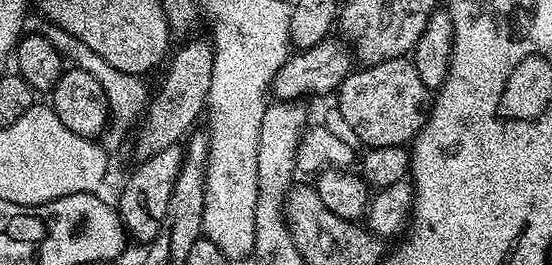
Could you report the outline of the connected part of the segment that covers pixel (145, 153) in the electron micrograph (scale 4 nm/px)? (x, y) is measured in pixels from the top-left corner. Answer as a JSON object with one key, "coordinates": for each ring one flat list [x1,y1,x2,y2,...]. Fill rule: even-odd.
{"coordinates":[[194,39,182,49,175,50,166,77,156,94,151,96,140,126,137,128,138,144,134,147,135,160,151,159,160,149,177,147,187,138,190,128,207,108,214,64,213,46,205,39]]}

